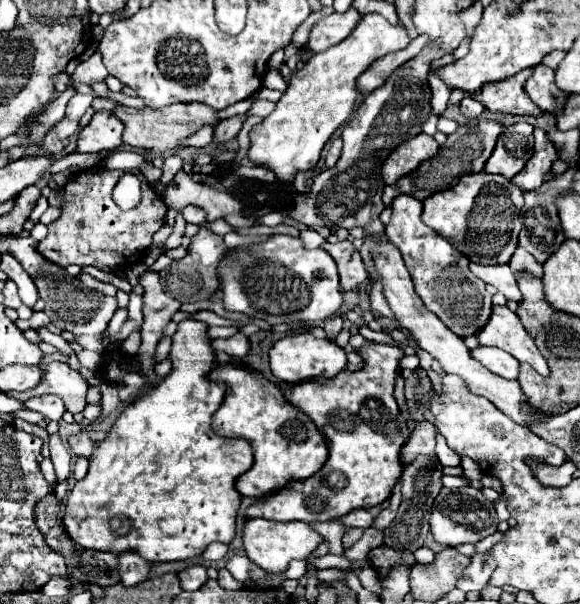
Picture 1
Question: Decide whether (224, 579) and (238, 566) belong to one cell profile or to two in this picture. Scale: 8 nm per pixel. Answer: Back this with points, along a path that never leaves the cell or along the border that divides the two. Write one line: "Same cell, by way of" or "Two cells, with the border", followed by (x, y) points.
Two cells, with the border (225, 568), (229, 570), (229, 573), (231, 573), (231, 575), (235, 579), (237, 579), (237, 581), (240, 581), (241, 583), (244, 583), (246, 585)

